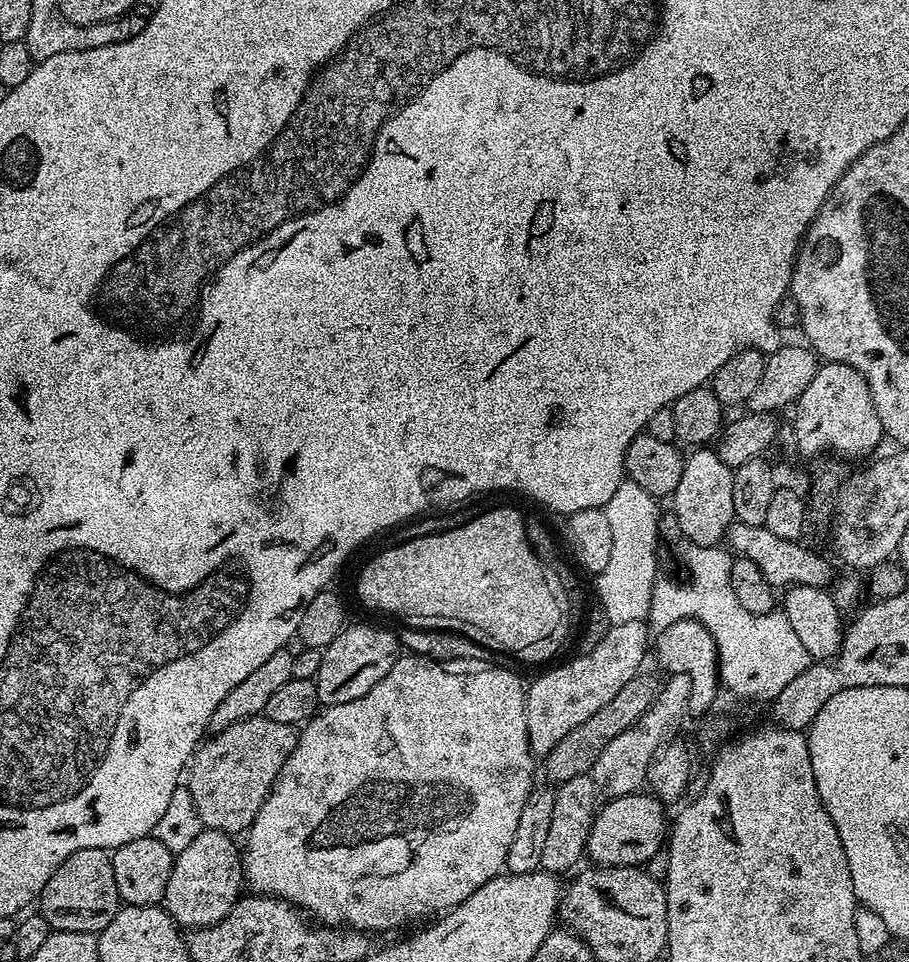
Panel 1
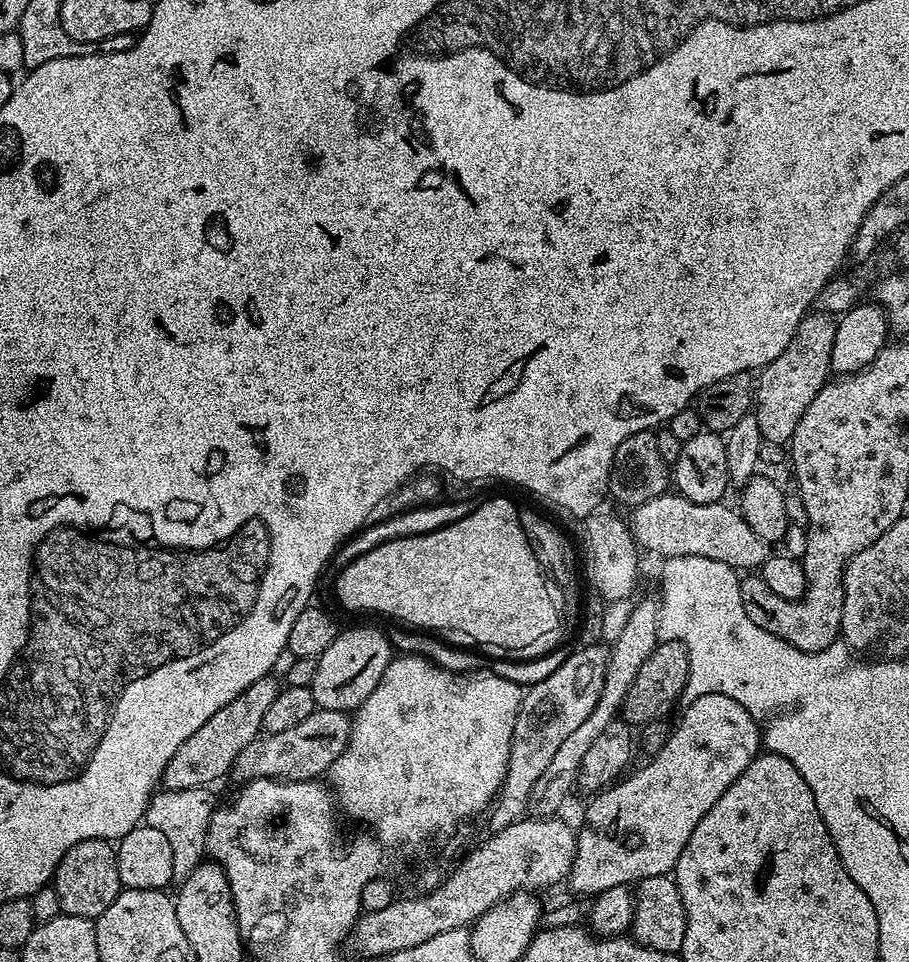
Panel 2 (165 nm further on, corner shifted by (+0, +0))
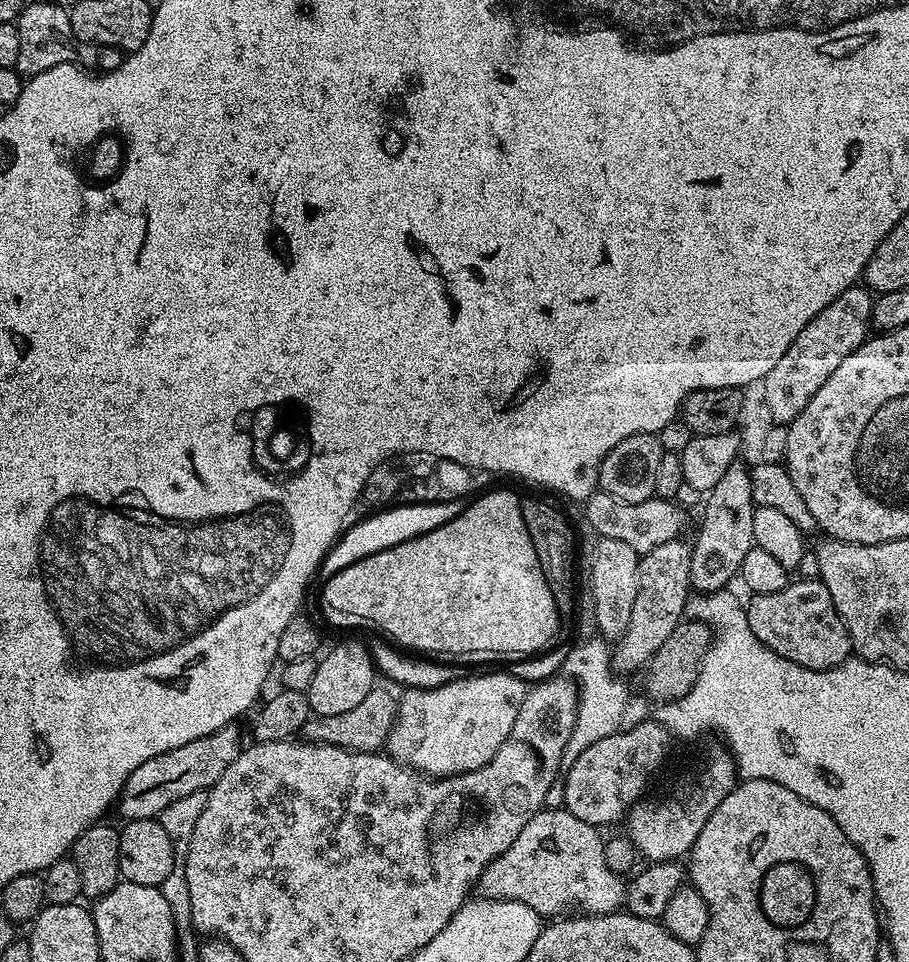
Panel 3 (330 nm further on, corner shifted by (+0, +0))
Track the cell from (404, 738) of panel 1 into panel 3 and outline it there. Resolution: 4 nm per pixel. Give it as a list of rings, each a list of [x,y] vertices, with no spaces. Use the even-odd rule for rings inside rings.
[[[508,670],[484,672],[481,676],[469,674],[437,688],[405,691],[405,696],[401,695],[398,700],[396,724],[388,735],[387,755],[425,776],[437,778],[478,770],[492,761],[502,742],[506,742],[510,730],[514,730],[514,718],[518,718],[518,710],[522,710],[525,691],[526,684]]]

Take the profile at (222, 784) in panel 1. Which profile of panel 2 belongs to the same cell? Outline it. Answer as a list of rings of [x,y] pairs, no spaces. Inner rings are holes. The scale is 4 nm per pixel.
[[[317,708],[316,711],[310,714],[310,718],[305,718],[303,722],[298,722],[298,726],[292,727],[291,730],[282,730],[282,734],[261,734],[257,736],[254,742],[250,742],[250,746],[246,746],[246,750],[242,750],[242,754],[238,754],[238,758],[234,762],[230,773],[231,779],[236,779],[236,782],[247,782],[249,780],[314,780],[323,777],[332,764],[342,754],[342,750],[346,750],[346,746],[352,737],[352,721],[349,713],[335,712],[334,710],[326,710],[325,708]]]

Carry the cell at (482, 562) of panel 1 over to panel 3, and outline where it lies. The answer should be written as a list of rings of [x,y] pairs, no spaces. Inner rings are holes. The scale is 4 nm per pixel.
[[[500,488],[497,492],[488,492],[476,501],[465,503],[464,509],[452,520],[446,522],[429,533],[410,538],[378,553],[354,562],[339,570],[330,579],[323,581],[324,600],[336,612],[344,616],[357,616],[360,620],[369,620],[385,637],[391,638],[401,649],[411,650],[416,654],[436,654],[432,652],[449,652],[452,658],[464,658],[471,652],[522,652],[518,654],[543,653],[556,639],[556,627],[562,623],[562,617],[556,611],[554,594],[550,594],[550,586],[546,582],[546,574],[542,570],[542,562],[538,562],[538,554],[534,554],[534,542],[530,542],[530,530],[526,530],[526,522],[520,509],[521,497]]]

